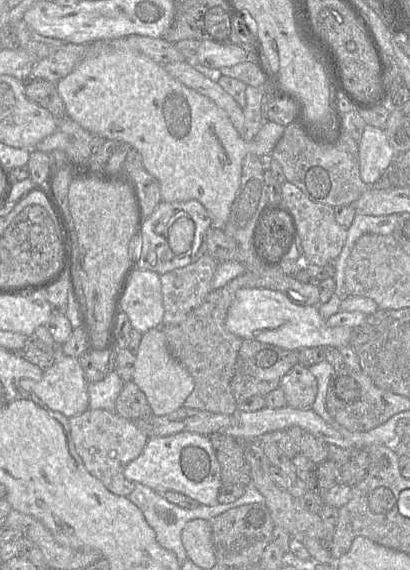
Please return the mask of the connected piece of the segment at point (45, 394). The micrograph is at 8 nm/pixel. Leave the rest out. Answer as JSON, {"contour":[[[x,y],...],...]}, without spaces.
{"contour":[[[44,325],[35,330],[33,338],[39,339],[54,348],[55,361],[51,367],[43,372],[41,381],[35,382],[31,379],[22,379],[20,386],[26,391],[33,392],[50,409],[60,412],[67,418],[85,412],[89,408],[88,382],[78,359],[65,355],[61,350],[61,345],[55,342]]]}

